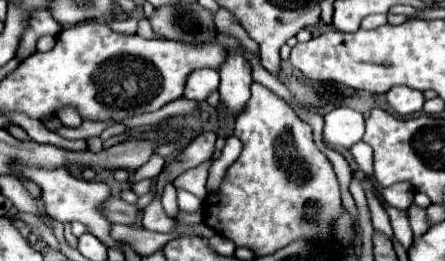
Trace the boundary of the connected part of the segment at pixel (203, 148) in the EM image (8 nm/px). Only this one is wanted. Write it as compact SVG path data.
M205 132L205 134L199 134L181 154L175 156L173 162L169 162L163 172L159 174L157 178L156 194L155 198L161 199L163 189L169 182L173 182L179 174L183 174L185 170L189 168L195 168L203 162L209 162L213 160L213 152L215 152L215 140L217 140L217 134L215 132Z

